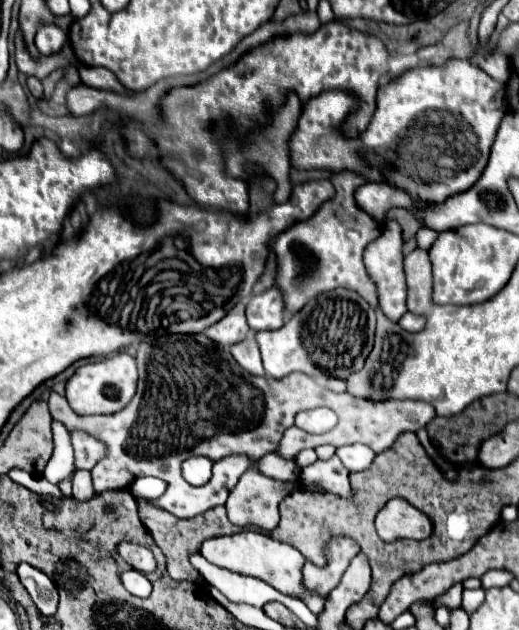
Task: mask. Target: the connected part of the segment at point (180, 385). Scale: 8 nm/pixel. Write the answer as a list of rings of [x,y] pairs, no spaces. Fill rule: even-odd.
[[[204,333],[166,335],[154,343],[142,343],[138,347],[136,363],[136,395],[118,413],[78,415],[62,395],[52,391],[48,399],[52,417],[62,421],[66,429],[92,431],[96,439],[106,441],[110,447],[108,457],[92,469],[92,477],[88,470],[76,470],[72,479],[74,499],[88,501],[96,493],[108,489],[126,489],[134,479],[152,475],[164,479],[172,489],[152,501],[158,509],[166,509],[176,517],[196,517],[212,507],[226,503],[228,519],[234,525],[256,525],[264,531],[272,531],[278,525],[280,499],[298,489],[298,467],[294,461],[298,451],[324,443],[330,443],[334,447],[364,443],[374,453],[382,453],[394,445],[400,433],[418,431],[426,427],[426,423],[436,415],[434,407],[422,401],[388,399],[386,403],[366,403],[364,399],[354,399],[346,393],[332,393],[304,373],[290,373],[284,379],[250,375],[238,367],[228,347],[218,345]],[[322,405],[334,409],[340,419],[332,433],[310,435],[294,425],[294,415],[298,411]],[[190,455],[206,455],[214,461],[220,459],[214,463],[212,479],[203,486],[194,487],[190,483],[184,483],[180,475],[180,463]],[[250,467],[256,467],[260,473],[248,471]]]

